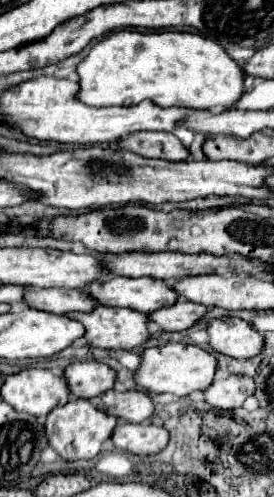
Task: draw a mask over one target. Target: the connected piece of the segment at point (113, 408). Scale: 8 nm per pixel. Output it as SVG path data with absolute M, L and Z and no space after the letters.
M106 390L106 394L100 396L100 406L106 414L112 414L118 420L126 422L144 422L154 412L154 402L146 392L140 390Z

